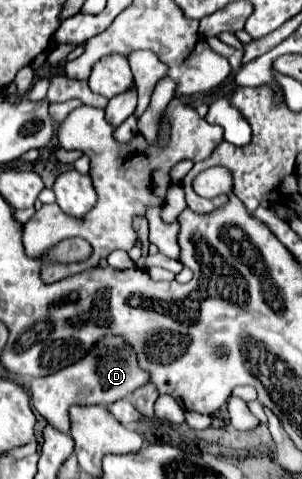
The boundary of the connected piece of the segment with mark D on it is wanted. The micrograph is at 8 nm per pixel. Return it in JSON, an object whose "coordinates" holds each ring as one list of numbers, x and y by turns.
{"coordinates":[[103,336,103,340,99,344,95,344,95,348,91,348,87,352,87,356,83,356,79,362,55,372,55,374,35,378,29,384,29,390,31,390,35,410,57,430,69,432,69,406,71,404,109,406,115,400,131,396,137,388,141,388,145,384,149,384,149,376,147,376,147,372,143,372,143,368,139,368,135,350,125,342,125,338,123,336]]}

